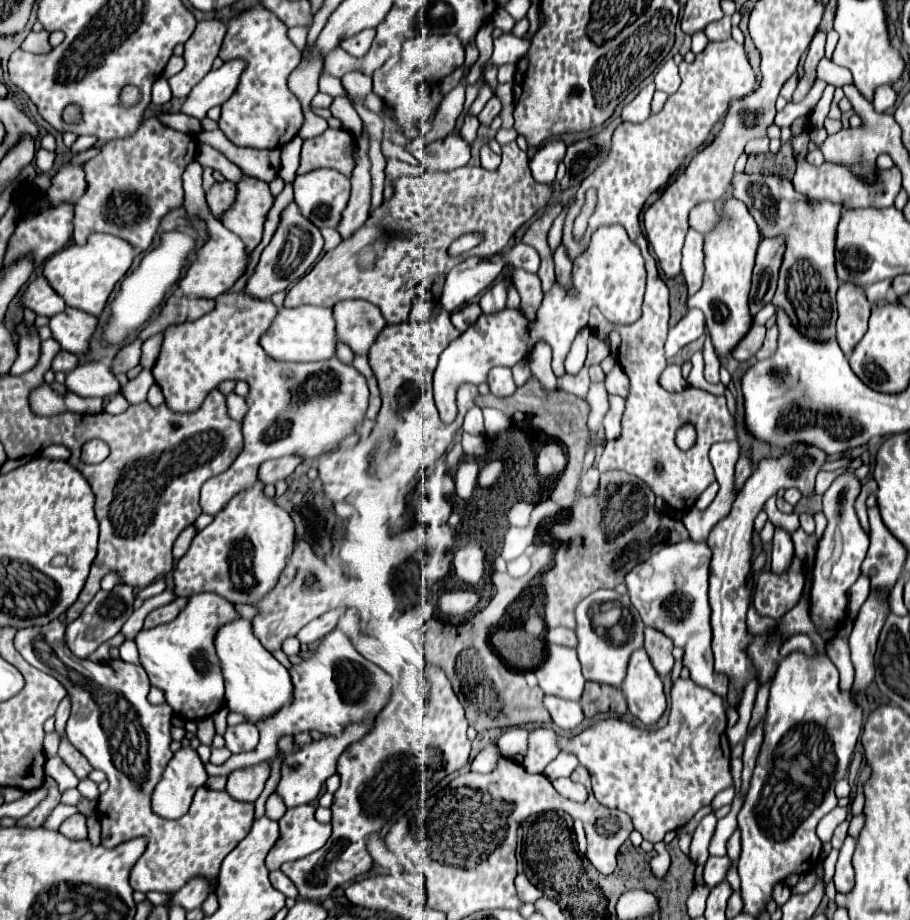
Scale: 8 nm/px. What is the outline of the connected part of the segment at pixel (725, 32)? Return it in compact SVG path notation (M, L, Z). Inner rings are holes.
M724 16L718 22L712 22L706 26L708 40L728 40L730 38L730 16Z

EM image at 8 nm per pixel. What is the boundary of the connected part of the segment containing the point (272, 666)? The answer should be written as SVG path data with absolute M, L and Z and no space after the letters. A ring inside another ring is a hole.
M242 618L238 622L226 624L224 630L218 630L216 652L222 662L226 706L230 712L238 712L248 718L248 722L258 724L260 720L270 718L290 706L294 700L294 684L290 680L290 674L254 636L250 620Z

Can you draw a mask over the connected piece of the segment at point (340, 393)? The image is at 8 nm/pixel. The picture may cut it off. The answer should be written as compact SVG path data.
M244 290L226 292L216 298L216 308L206 316L170 326L162 334L164 340L152 374L170 410L192 412L192 388L198 386L198 378L200 382L246 380L250 384L250 410L242 420L244 450L230 470L210 478L202 486L200 506L204 514L216 516L234 496L250 490L266 460L282 456L318 458L336 450L366 418L368 386L354 366L346 366L338 358L324 362L280 362L264 352L260 338L272 326L276 314L278 308L270 300L250 298Z

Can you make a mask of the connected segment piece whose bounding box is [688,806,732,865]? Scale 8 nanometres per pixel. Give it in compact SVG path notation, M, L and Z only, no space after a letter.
M722 806L716 816L713 813L706 815L695 830L688 857L696 865L704 865L708 859L708 846L717 825L717 818L724 818L732 806Z

